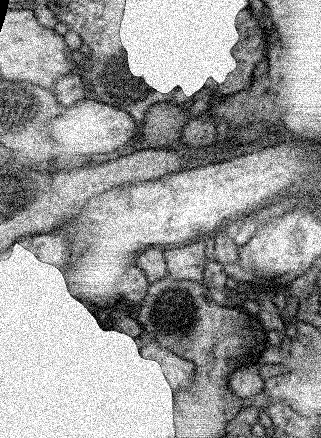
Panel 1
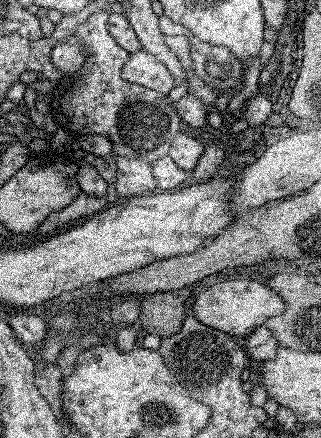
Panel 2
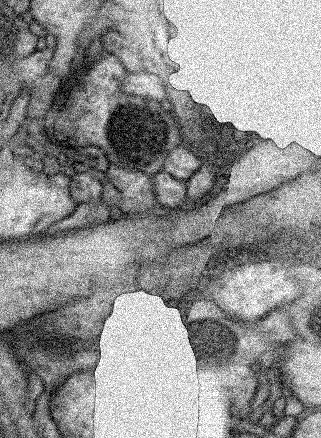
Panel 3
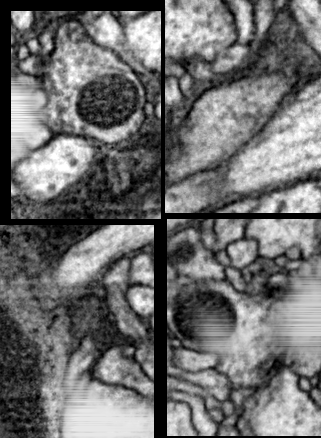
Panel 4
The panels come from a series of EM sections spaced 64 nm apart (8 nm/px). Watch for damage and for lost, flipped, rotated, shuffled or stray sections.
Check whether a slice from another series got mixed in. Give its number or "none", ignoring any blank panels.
none

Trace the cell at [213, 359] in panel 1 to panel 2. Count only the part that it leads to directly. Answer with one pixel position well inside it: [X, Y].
[140, 121]

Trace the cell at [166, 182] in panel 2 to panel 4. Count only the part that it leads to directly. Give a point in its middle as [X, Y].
[141, 274]

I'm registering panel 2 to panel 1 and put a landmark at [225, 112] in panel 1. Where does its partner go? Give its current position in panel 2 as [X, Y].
[101, 329]

